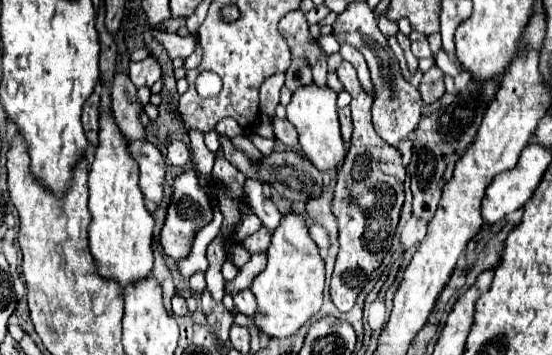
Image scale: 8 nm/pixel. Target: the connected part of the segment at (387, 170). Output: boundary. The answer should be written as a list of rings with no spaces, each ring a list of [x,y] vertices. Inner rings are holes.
[[[342,61],[336,75],[342,81],[344,89],[352,95],[350,109],[352,109],[354,133],[352,133],[352,141],[350,141],[344,165],[338,171],[340,175],[338,175],[334,201],[332,201],[332,211],[338,219],[338,231],[340,231],[338,235],[340,251],[338,251],[334,273],[332,273],[330,295],[332,295],[334,305],[340,311],[350,311],[354,307],[358,293],[368,283],[372,271],[380,267],[384,255],[388,253],[392,245],[392,237],[394,237],[400,209],[404,203],[406,169],[400,161],[398,149],[384,143],[384,139],[376,135],[374,125],[372,125],[372,115],[370,115],[372,99],[360,87],[356,69],[348,61]]]

